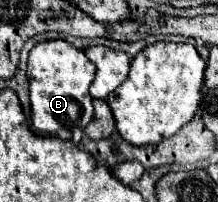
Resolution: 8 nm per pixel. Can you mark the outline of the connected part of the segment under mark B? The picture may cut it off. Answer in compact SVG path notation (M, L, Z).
M54 39L38 43L28 57L28 85L30 85L30 111L32 111L32 127L38 133L56 135L62 131L70 131L72 127L84 129L92 115L92 97L88 93L90 83L94 81L96 67L82 55L80 49L70 45L68 41Z

